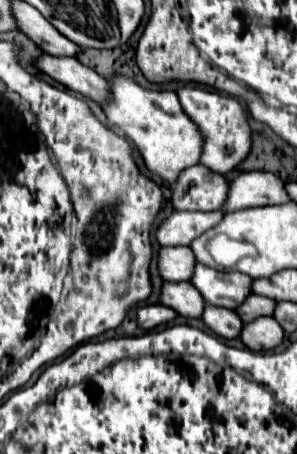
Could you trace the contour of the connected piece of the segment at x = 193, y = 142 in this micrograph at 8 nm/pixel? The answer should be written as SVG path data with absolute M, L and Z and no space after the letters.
M112 78L112 104L104 106L104 114L108 116L114 130L128 136L128 140L138 148L144 164L162 176L166 182L176 182L178 176L200 162L204 138L196 122L184 112L176 92L170 90L144 90L130 78Z

